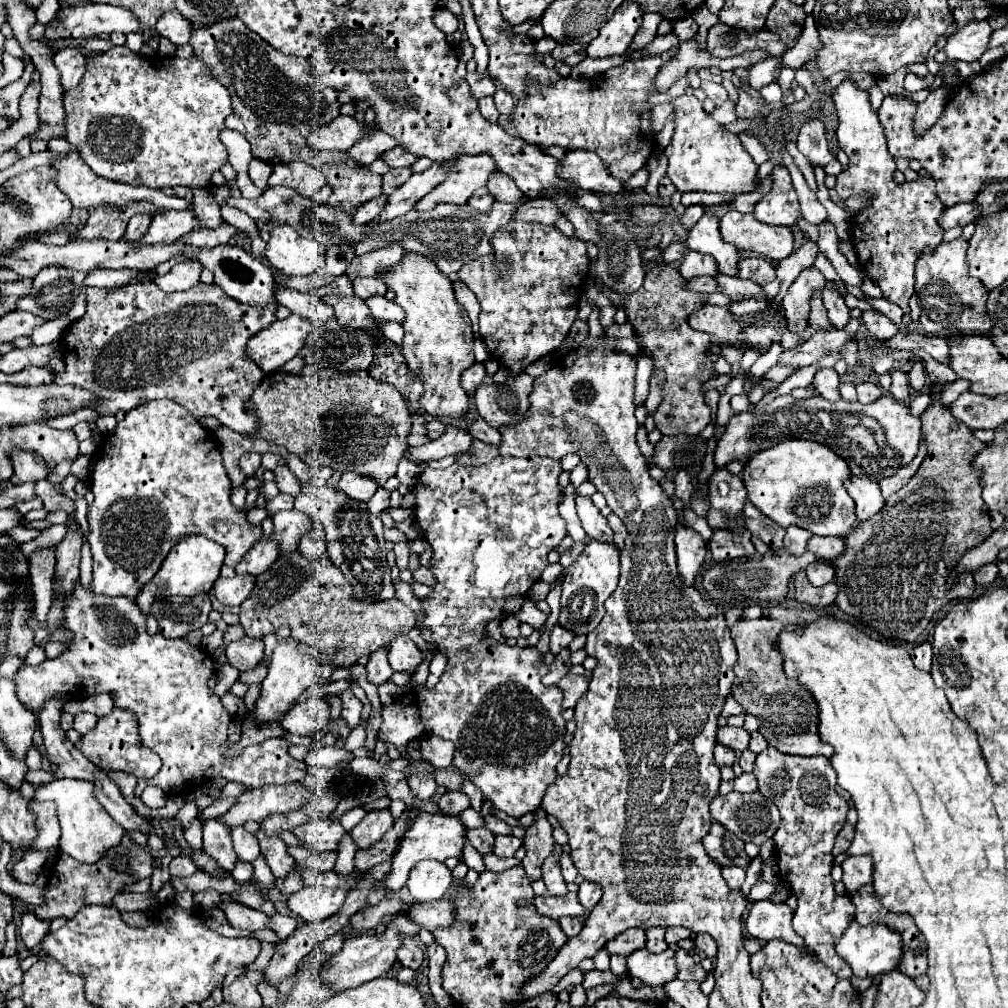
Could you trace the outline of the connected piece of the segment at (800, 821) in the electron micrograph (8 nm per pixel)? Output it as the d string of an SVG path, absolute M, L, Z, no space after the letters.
M766 747L754 765L758 779L758 791L770 797L782 815L782 823L774 833L776 861L780 877L790 883L792 893L798 897L798 909L794 911L794 931L806 941L806 947L830 967L838 977L852 977L850 967L838 959L834 943L838 935L846 931L854 917L854 903L850 897L840 897L834 891L830 869L834 865L832 847L834 839L846 823L848 803L836 793L836 771L826 757L792 757L782 755L776 747Z

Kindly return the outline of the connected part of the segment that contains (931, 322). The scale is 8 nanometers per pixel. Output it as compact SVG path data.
M954 239L950 243L940 243L938 251L926 251L916 267L916 297L920 303L920 327L926 335L936 333L972 333L972 335L988 335L992 329L986 299L988 291L978 283L978 279L970 279L966 271L966 239Z

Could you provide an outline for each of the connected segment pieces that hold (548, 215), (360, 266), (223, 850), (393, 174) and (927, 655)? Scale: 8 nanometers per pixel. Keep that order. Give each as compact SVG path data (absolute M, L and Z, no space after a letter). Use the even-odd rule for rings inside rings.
M534 199L526 201L518 207L514 213L514 219L526 221L526 223L542 223L542 225L554 225L556 219L560 217L560 209L552 199Z
M388 243L382 249L374 249L370 253L358 255L352 259L352 263L346 267L346 277L350 281L354 281L356 277L378 277L380 269L394 267L396 263L400 263L400 255L404 255L406 249L400 247L400 243ZM390 253L394 253L390 257Z
M208 819L204 821L204 837L202 837L202 847L204 851L218 859L220 867L226 867L228 871L234 867L234 863L238 861L230 843L230 829L222 827L222 823L218 823L216 819Z
M410 167L408 169L390 169L386 175L384 175L384 195L390 195L394 193L398 187L402 187L406 183L406 179L410 177Z
M922 643L918 647L912 649L912 661L918 669L930 673L932 669L932 645L930 643Z

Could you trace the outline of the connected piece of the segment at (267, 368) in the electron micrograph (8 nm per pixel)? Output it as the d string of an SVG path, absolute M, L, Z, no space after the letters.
M296 315L282 321L278 319L258 335L250 337L244 355L250 357L250 361L254 361L264 373L272 373L302 349L302 343L312 329L312 323L306 323Z

